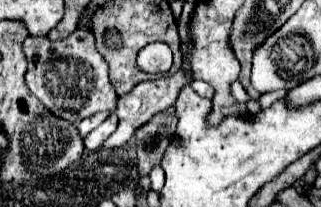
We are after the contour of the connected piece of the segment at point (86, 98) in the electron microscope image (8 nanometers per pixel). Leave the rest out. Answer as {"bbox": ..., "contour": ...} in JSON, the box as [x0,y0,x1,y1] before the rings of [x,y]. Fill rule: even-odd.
{"bbox":[23,28,117,124],"contour":[[[77,28],[69,38],[51,42],[47,36],[29,36],[23,42],[23,52],[27,56],[29,68],[25,82],[29,90],[39,98],[39,102],[57,118],[71,124],[79,124],[83,118],[95,112],[115,112],[117,92],[107,76],[107,62],[95,48],[95,38],[91,30]]]}

